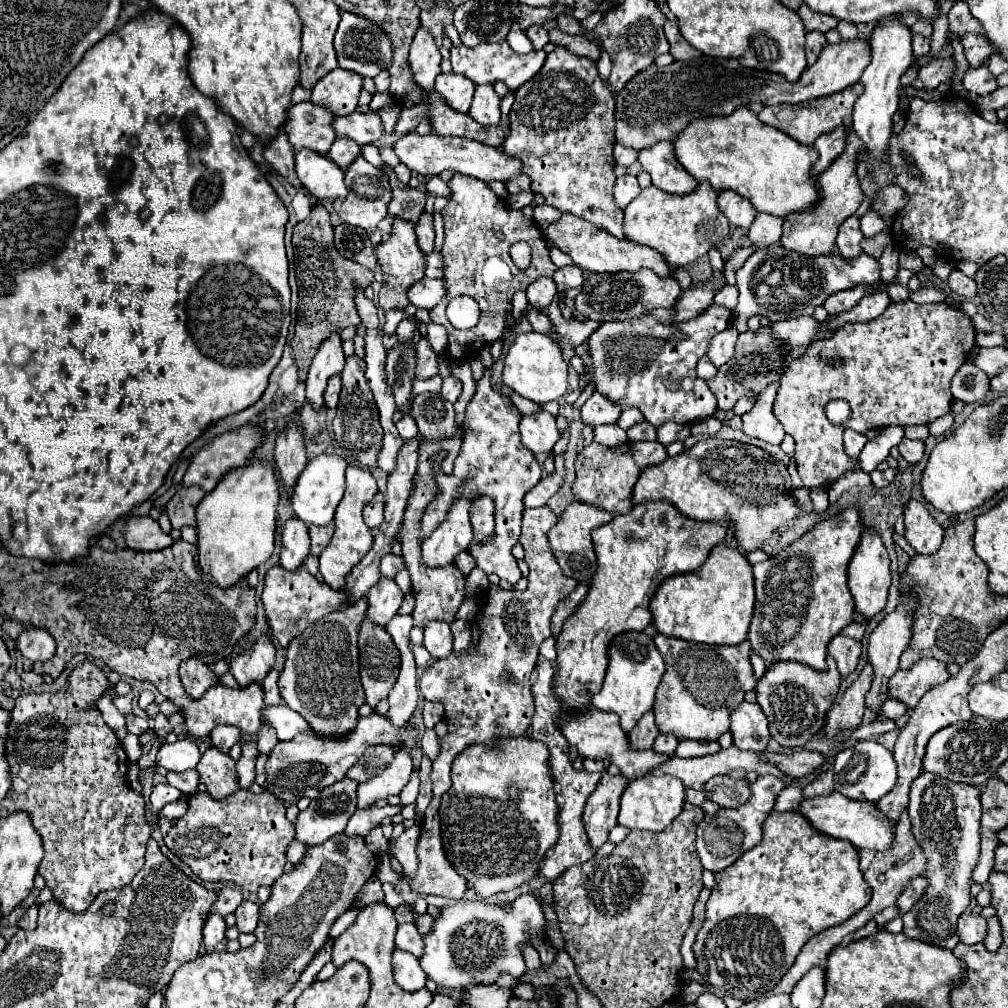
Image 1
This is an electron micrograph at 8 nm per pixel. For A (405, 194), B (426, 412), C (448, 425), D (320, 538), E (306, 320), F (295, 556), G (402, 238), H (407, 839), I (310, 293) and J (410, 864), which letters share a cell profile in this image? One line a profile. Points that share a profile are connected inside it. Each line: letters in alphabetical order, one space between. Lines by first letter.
A
B C
D
E I
F
G
H J

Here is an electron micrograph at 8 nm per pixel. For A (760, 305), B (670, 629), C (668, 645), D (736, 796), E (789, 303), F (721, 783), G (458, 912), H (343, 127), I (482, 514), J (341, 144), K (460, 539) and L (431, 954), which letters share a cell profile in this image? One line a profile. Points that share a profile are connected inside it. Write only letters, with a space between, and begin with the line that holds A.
A E
B
C
D F
G L
H
I
J
K

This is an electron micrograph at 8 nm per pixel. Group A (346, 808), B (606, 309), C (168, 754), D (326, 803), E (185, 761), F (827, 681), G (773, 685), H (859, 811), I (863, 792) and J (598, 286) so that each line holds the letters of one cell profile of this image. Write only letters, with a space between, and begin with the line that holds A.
A D
B J
C E
F G
H
I

